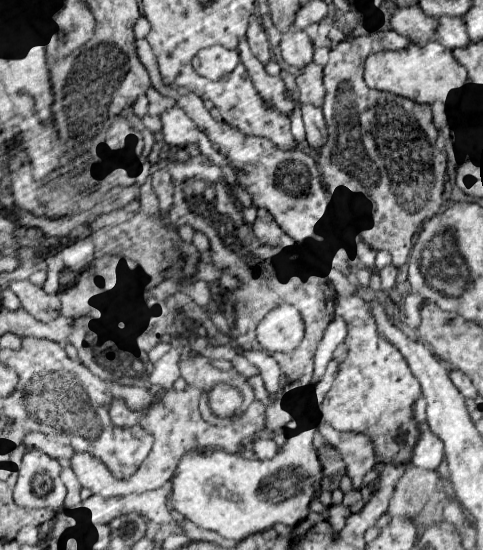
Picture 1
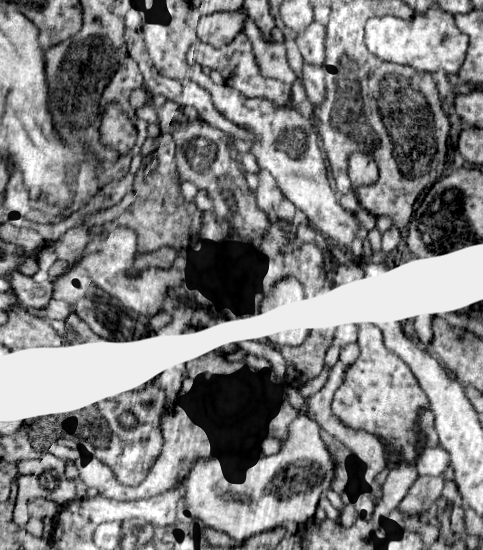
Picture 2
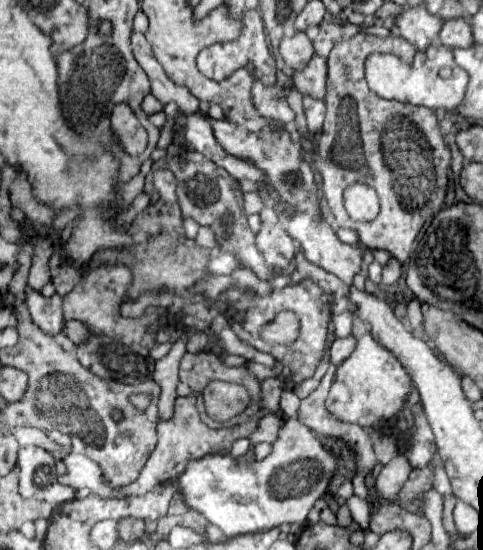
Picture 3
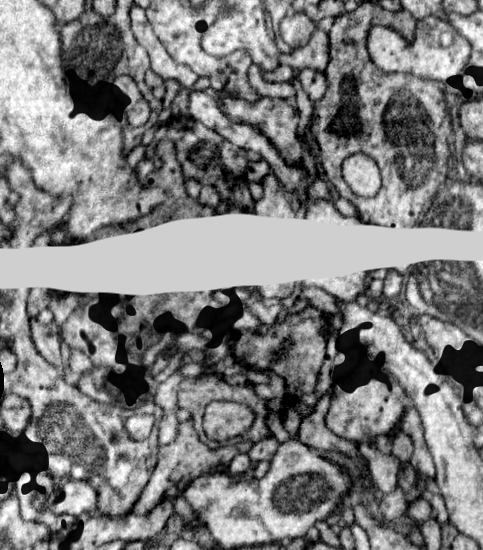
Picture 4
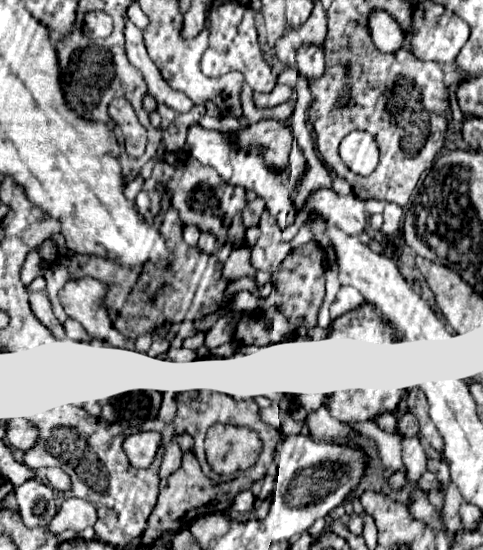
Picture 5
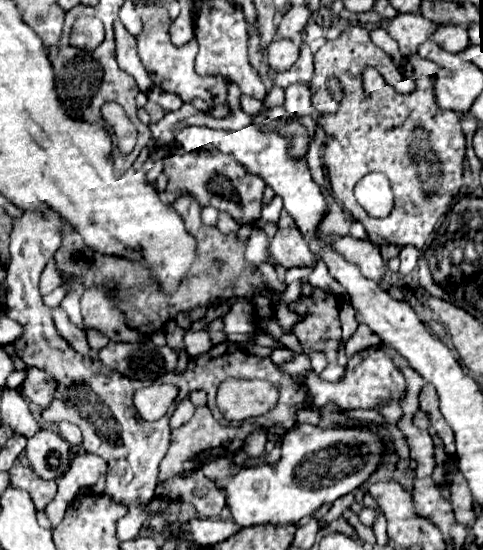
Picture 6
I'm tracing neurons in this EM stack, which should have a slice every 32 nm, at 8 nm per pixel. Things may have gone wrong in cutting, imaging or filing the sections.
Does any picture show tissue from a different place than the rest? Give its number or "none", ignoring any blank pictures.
none

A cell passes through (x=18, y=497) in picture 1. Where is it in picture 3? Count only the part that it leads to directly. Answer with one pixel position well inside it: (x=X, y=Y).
(x=38, y=479)

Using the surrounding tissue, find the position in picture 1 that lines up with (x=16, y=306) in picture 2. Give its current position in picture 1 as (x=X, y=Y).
(x=27, y=326)

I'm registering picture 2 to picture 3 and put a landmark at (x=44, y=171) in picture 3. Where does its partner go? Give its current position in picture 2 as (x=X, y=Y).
(x=38, y=175)

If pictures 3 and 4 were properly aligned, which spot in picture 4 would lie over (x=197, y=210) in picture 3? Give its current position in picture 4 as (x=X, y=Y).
(x=198, y=174)

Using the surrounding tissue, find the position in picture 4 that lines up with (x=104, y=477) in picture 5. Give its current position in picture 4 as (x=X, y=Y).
(x=102, y=456)

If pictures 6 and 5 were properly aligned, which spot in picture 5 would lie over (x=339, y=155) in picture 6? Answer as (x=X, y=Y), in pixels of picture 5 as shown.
(x=323, y=114)

